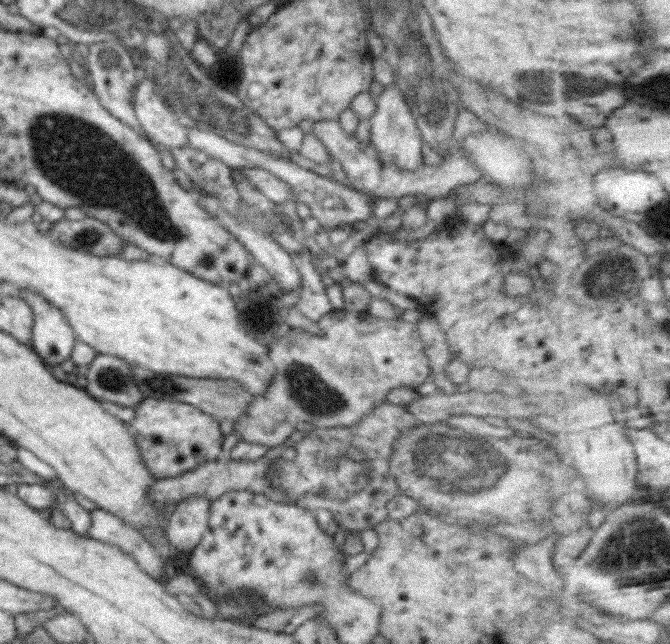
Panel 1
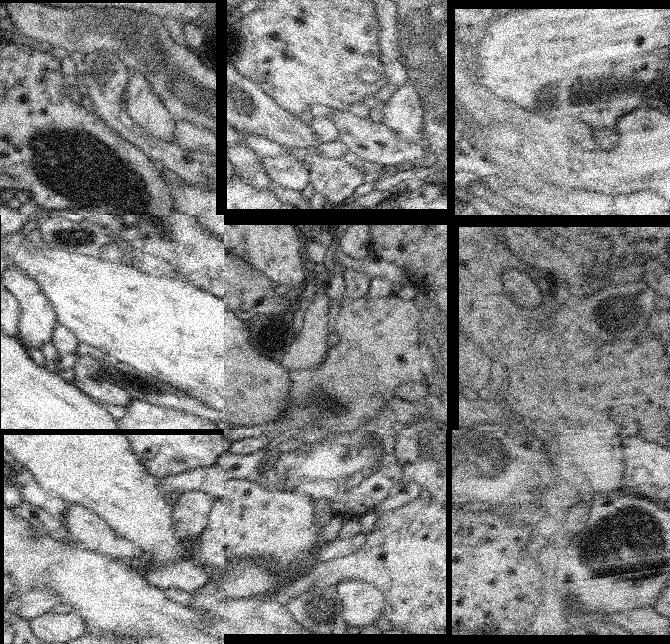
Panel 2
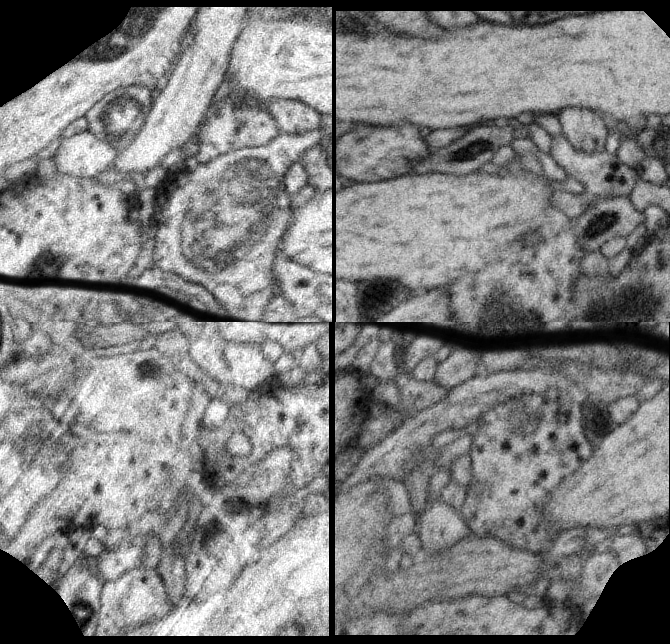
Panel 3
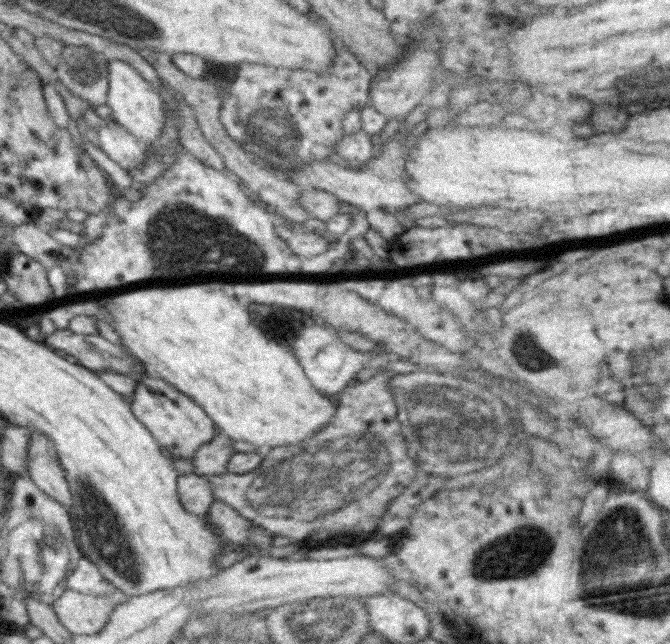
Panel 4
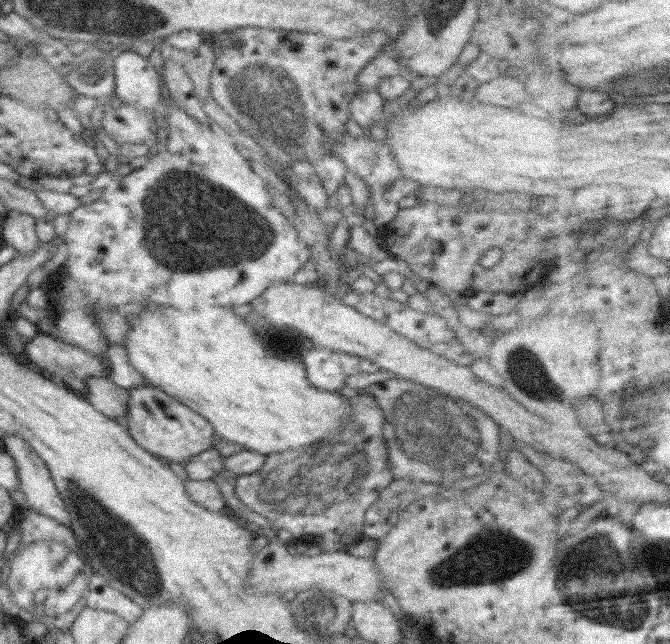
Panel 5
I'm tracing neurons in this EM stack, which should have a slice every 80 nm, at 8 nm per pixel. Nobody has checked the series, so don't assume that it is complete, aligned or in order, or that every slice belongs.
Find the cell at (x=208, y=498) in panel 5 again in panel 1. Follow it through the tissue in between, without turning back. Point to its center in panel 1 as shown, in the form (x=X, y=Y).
(x=187, y=525)

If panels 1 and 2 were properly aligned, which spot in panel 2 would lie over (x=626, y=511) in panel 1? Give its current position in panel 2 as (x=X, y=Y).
(x=616, y=507)

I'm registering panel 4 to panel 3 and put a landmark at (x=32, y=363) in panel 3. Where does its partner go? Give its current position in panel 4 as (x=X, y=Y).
(x=607, y=460)

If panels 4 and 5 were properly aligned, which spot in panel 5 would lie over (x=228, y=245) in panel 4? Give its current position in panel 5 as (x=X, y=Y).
(x=240, y=219)

